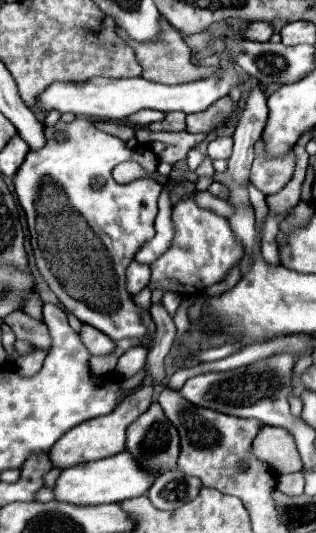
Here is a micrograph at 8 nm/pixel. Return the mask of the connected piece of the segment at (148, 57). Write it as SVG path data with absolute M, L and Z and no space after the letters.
M165 16L159 18L159 26L163 28L163 36L159 36L159 40L155 40L155 44L139 44L137 40L131 40L131 36L127 36L127 32L123 32L123 28L117 28L117 34L135 50L139 64L143 66L143 78L151 80L151 82L159 82L159 84L181 84L181 82L195 82L195 80L205 80L207 76L213 76L221 66L195 66L189 60L187 54L187 46L181 40L181 34L167 22Z

